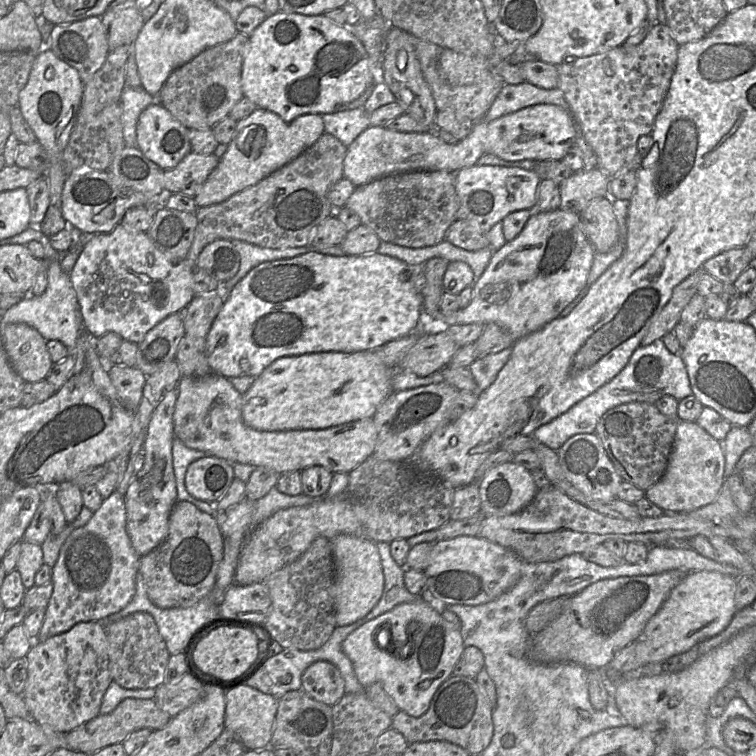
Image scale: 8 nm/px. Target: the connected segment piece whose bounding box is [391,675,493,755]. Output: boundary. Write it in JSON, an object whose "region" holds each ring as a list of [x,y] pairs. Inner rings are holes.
{"region":[[[451,675],[435,692],[428,710],[420,717],[399,711],[392,718],[392,728],[402,734],[408,745],[416,742],[447,741],[465,749],[470,755],[481,754],[493,736],[493,707],[473,678]]]}

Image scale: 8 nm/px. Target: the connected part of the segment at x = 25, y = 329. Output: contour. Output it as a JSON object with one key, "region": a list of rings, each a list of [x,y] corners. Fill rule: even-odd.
{"region":[[[18,322],[1,329],[4,350],[16,373],[27,383],[48,375],[53,366],[47,340],[34,327]]]}

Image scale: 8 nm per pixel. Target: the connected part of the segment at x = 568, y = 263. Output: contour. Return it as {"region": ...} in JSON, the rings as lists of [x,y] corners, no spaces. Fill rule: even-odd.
{"region":[[[561,208],[549,212],[534,211],[520,234],[494,251],[483,274],[472,285],[473,298],[470,304],[450,315],[439,313],[433,321],[424,321],[440,327],[496,323],[517,341],[559,317],[562,310],[581,293],[586,285],[595,252],[579,213]]]}

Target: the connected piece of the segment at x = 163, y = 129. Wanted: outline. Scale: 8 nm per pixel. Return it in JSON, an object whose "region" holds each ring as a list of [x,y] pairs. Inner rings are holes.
{"region":[[[154,100],[139,116],[137,148],[163,170],[173,169],[191,152],[190,129]]]}

